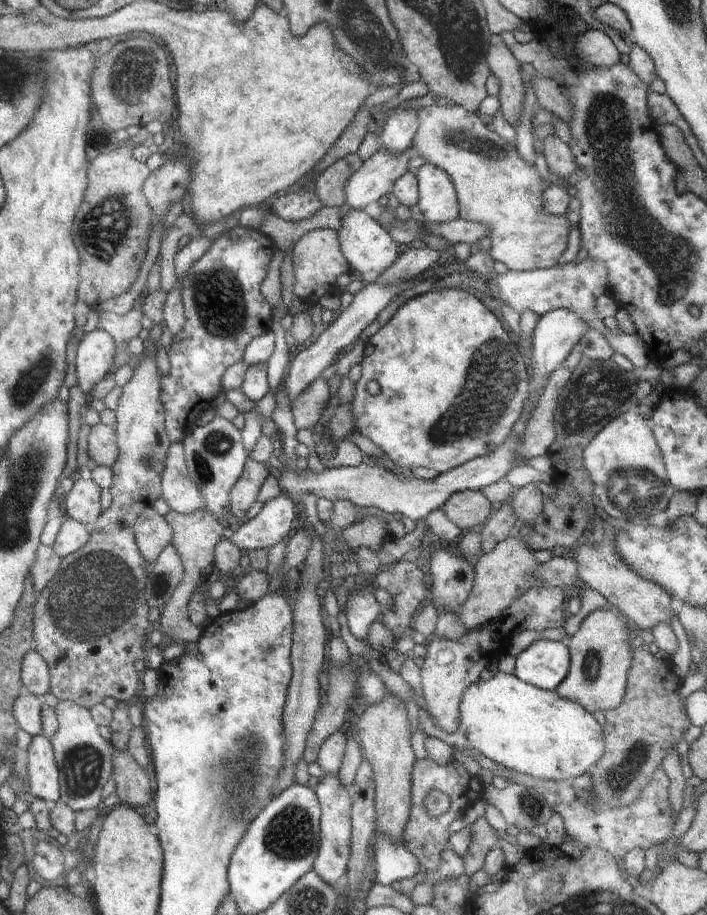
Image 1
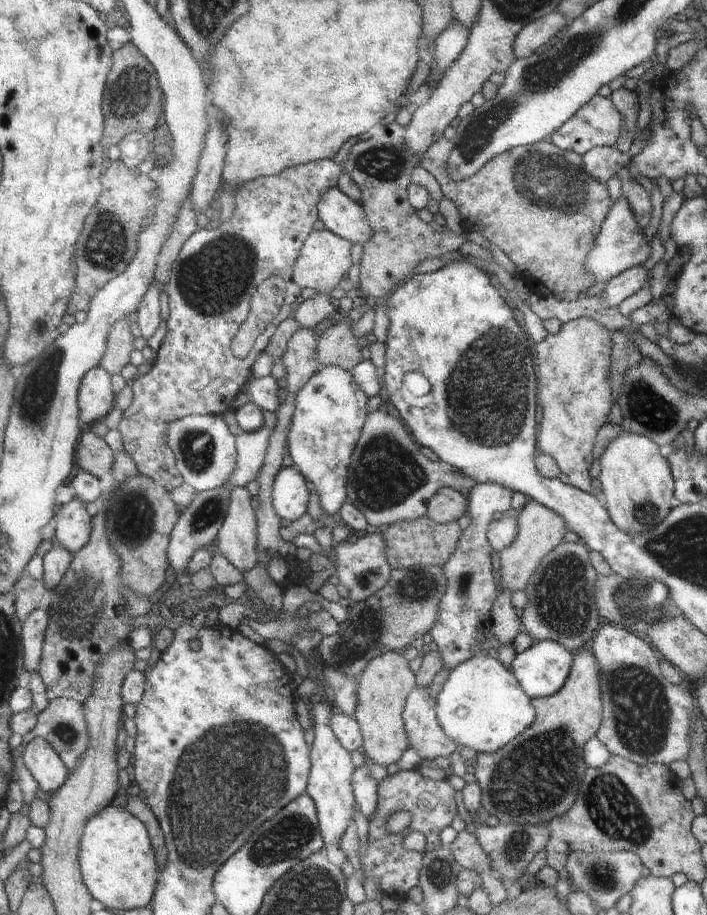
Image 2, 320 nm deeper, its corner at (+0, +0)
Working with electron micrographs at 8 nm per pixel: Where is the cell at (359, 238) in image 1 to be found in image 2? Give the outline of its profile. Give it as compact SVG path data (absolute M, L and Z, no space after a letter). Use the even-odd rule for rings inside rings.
M333 186L319 198L317 214L326 229L348 239L352 244L362 245L373 233L362 207L337 186Z

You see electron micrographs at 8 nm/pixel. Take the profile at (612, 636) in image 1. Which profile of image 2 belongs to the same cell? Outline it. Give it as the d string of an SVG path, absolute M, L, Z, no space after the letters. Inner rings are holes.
M590 651L576 652L575 664L571 670L571 676L568 678L568 681L564 684L563 688L551 697L534 697L531 699L531 702L535 707L535 721L528 726L526 730L523 730L518 737L514 738L514 740L510 741L507 745L504 745L503 748L494 752L477 753L476 764L474 764L470 770L476 776L476 782L481 788L481 806L488 811L489 816L496 816L499 822L504 824L528 823L529 825L548 826L553 818L564 817L570 811L572 804L574 804L574 798L576 798L576 792L578 792L578 786L580 786L580 782L584 780L584 776L587 772L588 766L583 759L583 746L588 740L595 737L595 734L599 730L599 726L602 724L603 701L602 691L599 686L599 669L593 654Z

